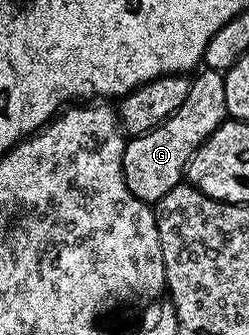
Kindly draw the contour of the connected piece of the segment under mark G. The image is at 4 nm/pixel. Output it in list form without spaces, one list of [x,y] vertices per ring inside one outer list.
[[[199,70],[191,78],[184,105],[180,105],[180,109],[176,109],[176,113],[169,115],[156,129],[135,135],[127,142],[122,158],[122,172],[128,189],[137,199],[153,205],[160,197],[164,197],[164,193],[183,182],[186,167],[196,149],[200,149],[206,138],[228,118],[224,105],[225,80],[223,72]]]

